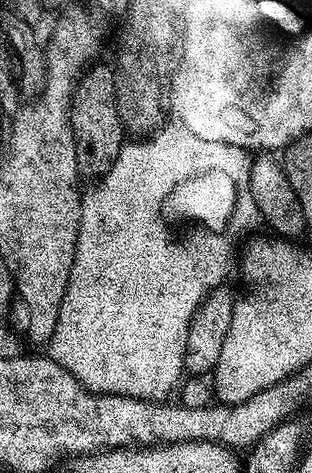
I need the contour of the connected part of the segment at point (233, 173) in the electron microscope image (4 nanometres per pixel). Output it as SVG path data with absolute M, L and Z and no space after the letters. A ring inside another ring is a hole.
M165 126L155 133L151 138L145 139L143 142L128 142L120 150L120 157L114 162L114 166L110 166L110 170L99 181L97 188L92 188L83 193L80 202L80 229L78 230L78 242L76 243L76 253L74 254L74 266L70 266L70 282L66 286L66 294L62 298L62 306L58 310L58 322L54 326L54 334L52 339L48 341L46 348L50 353L54 362L58 362L58 366L62 366L70 374L74 374L74 378L85 388L89 388L92 392L99 392L101 396L129 396L130 398L138 398L139 400L155 400L164 402L169 399L168 395L173 395L174 389L181 383L182 377L185 375L184 355L186 354L186 334L190 330L190 322L194 318L194 310L198 310L198 306L204 301L204 296L210 294L216 288L221 287L225 283L224 280L228 276L228 267L233 267L234 256L232 260L232 247L239 242L240 236L244 236L251 230L255 224L261 223L260 211L258 206L254 206L254 194L250 194L250 170L252 169L253 157L250 155L249 149L232 146L226 142L208 142L206 138L198 138L198 134L192 134L188 128L183 126Z

